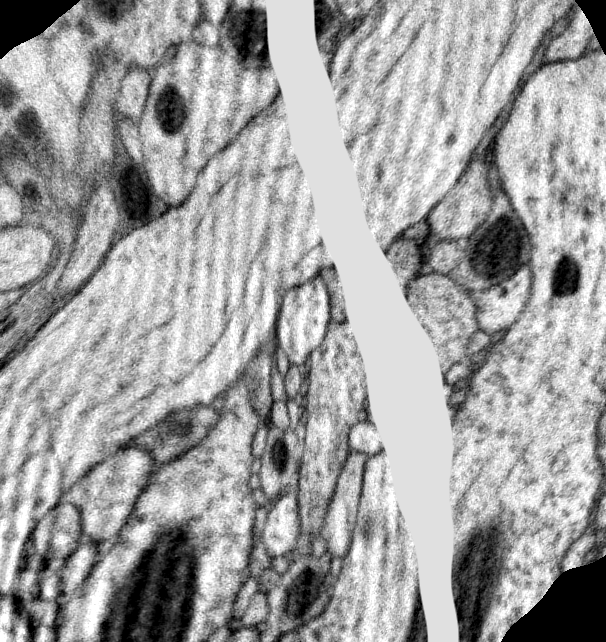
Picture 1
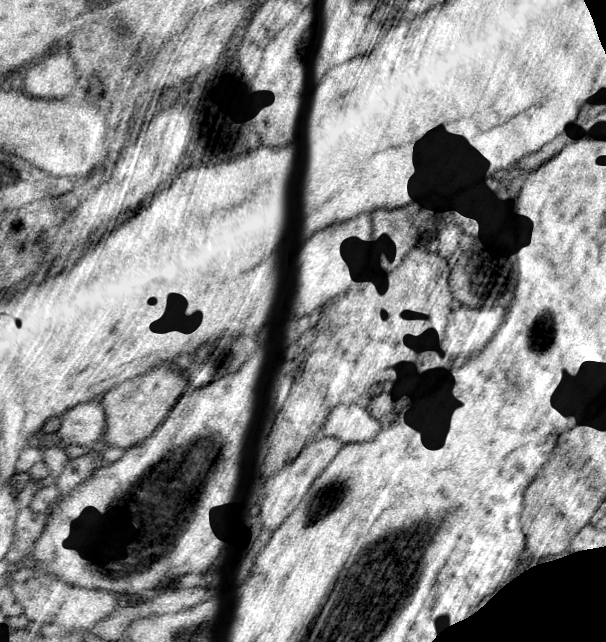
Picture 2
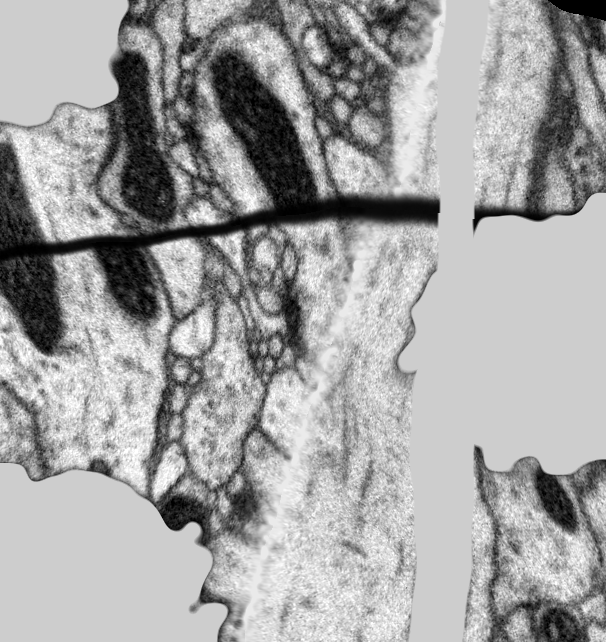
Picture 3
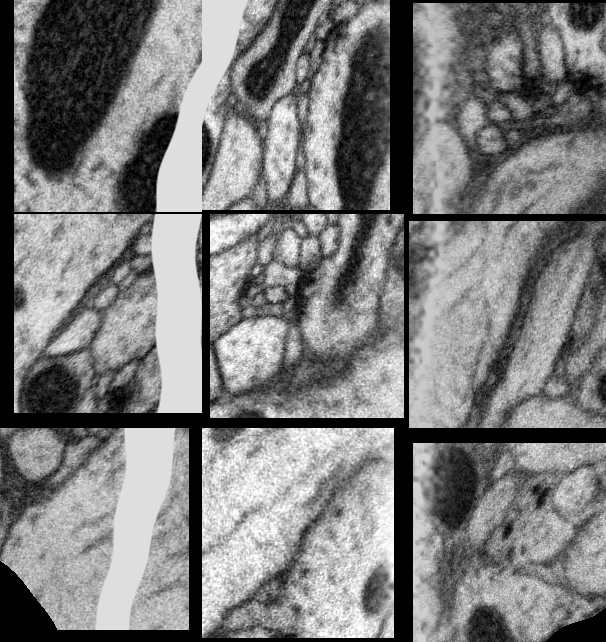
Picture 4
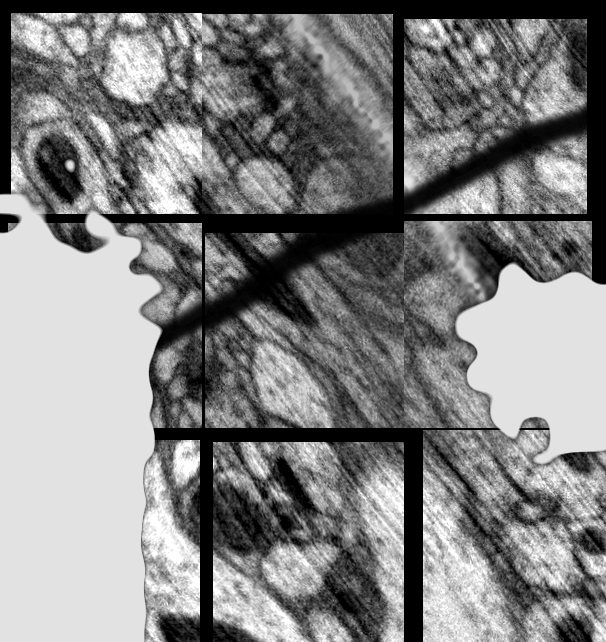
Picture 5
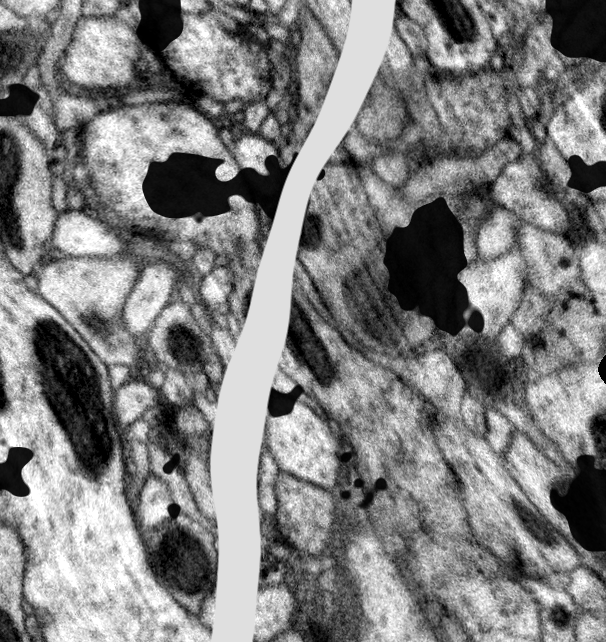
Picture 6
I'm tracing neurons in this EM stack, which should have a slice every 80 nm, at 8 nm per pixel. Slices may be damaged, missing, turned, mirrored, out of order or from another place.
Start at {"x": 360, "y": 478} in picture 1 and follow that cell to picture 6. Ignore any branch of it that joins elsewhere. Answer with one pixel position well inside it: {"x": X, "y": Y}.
{"x": 84, "y": 289}

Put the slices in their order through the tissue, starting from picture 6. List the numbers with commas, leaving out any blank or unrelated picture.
6, 5, 4, 3, 2, 1

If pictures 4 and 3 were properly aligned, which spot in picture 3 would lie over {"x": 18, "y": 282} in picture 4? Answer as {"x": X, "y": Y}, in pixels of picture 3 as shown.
{"x": 92, "y": 459}

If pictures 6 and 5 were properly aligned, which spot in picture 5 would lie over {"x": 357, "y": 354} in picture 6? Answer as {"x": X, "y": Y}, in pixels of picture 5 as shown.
{"x": 341, "y": 291}

